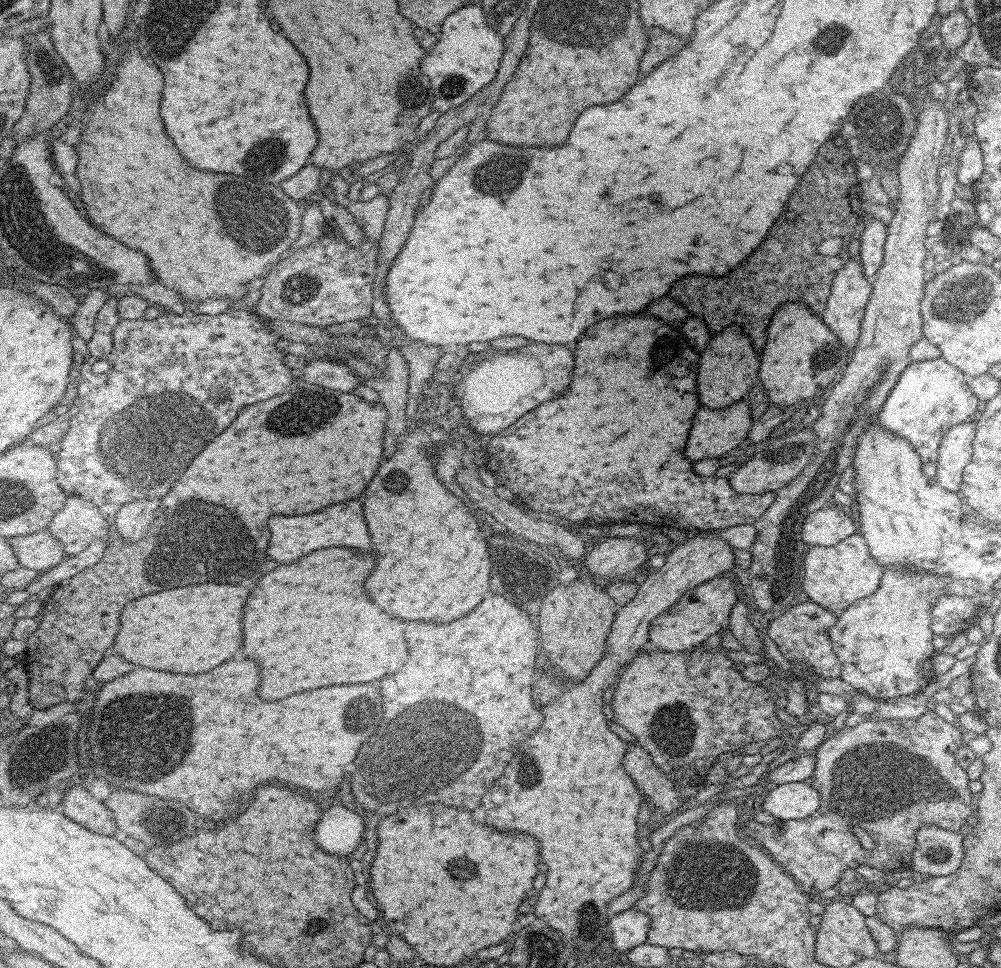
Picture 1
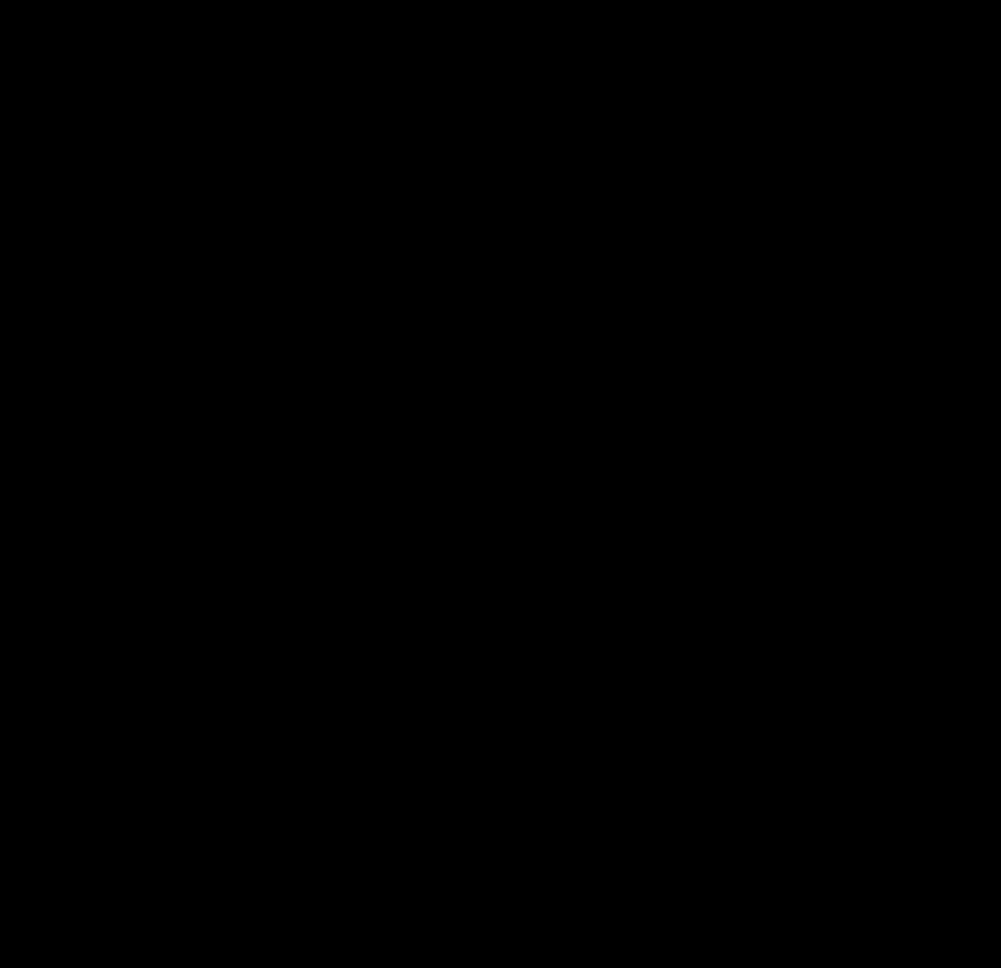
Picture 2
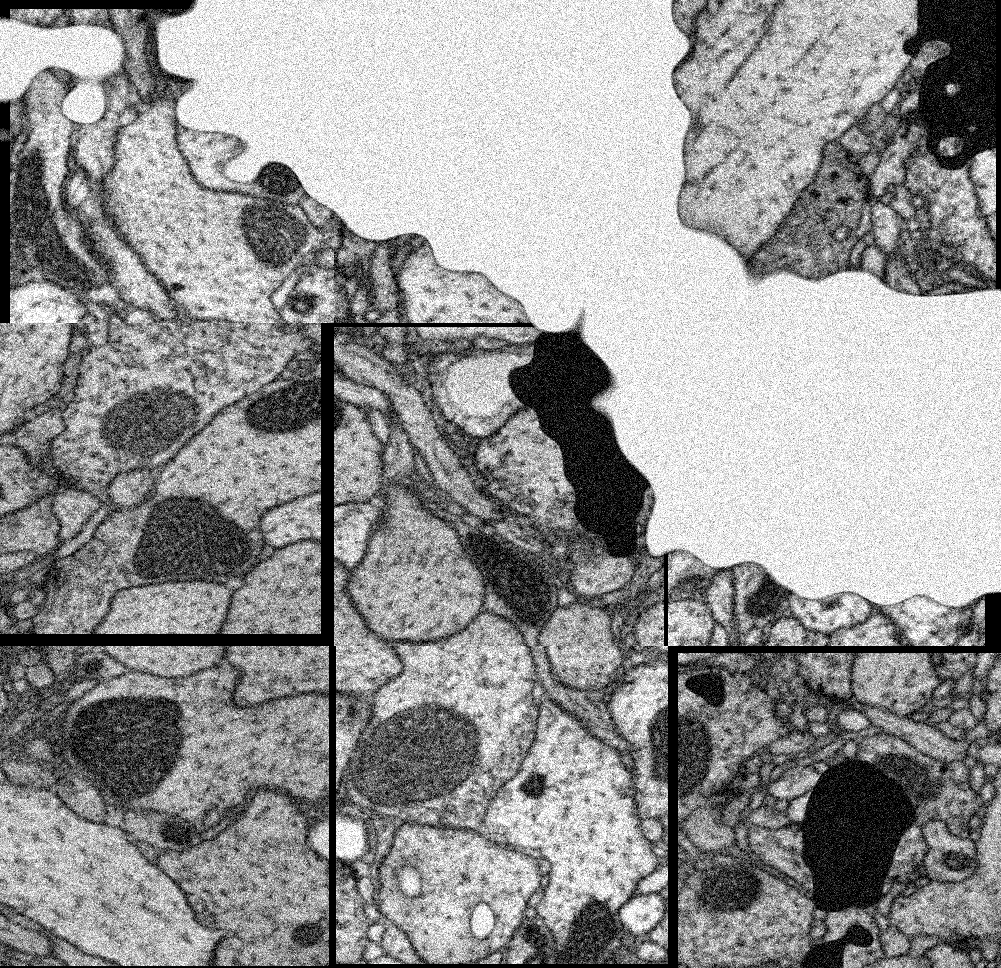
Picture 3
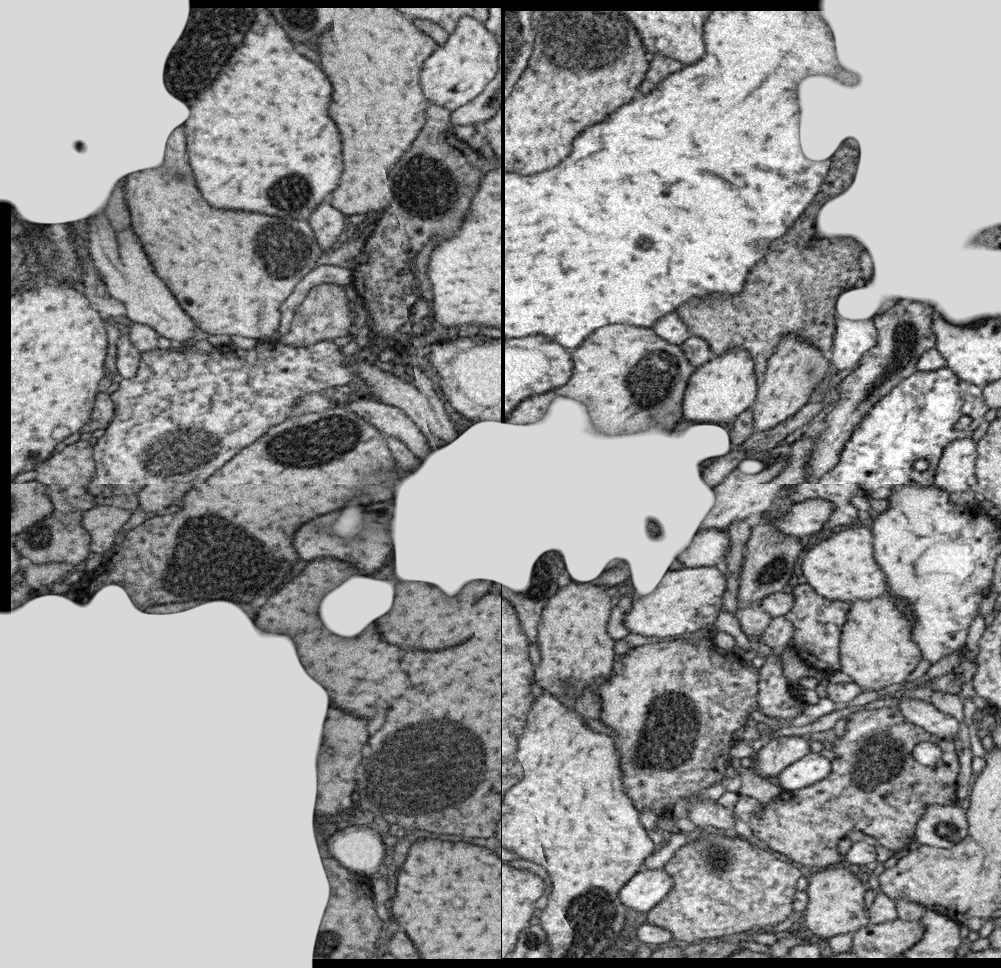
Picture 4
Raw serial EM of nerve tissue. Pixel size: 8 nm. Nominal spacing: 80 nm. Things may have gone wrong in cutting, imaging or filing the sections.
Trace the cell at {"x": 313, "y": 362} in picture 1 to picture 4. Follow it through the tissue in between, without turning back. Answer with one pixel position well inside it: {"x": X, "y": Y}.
{"x": 393, "y": 421}

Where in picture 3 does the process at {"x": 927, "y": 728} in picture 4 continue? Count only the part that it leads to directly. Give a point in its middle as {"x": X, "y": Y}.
{"x": 925, "y": 739}

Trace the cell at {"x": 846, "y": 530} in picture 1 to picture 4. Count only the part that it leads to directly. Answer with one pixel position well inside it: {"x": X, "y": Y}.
{"x": 802, "y": 518}

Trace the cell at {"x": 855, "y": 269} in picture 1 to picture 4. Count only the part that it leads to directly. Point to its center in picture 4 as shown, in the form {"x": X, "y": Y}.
{"x": 854, "y": 333}

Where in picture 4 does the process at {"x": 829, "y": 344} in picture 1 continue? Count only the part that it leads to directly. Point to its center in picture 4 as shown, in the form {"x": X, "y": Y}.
{"x": 796, "y": 368}

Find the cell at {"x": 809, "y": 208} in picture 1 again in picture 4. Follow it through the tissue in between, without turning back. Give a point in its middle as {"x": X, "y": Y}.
{"x": 795, "y": 289}

